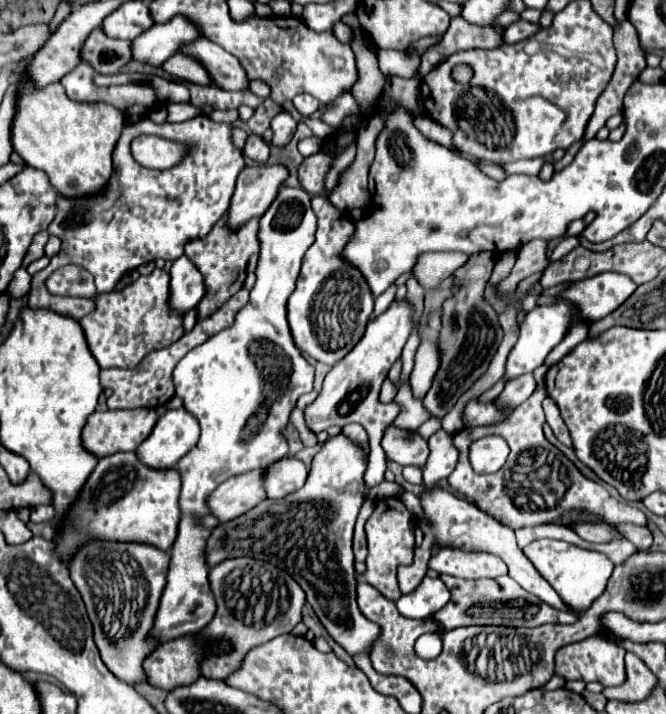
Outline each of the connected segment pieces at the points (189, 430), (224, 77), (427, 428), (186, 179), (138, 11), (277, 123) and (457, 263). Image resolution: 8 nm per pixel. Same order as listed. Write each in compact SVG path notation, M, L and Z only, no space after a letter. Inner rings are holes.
M179 407L159 417L153 433L139 445L137 455L145 465L169 469L197 445L197 439L199 421L185 407Z
M209 39L197 41L197 45L193 45L193 49L185 49L185 53L197 57L207 67L207 71L211 73L211 77L217 81L219 87L225 87L231 91L249 89L247 73L241 67L241 63L237 61L237 57L233 57L231 53L227 53L213 41L209 41Z
M427 419L421 427L415 429L415 433L421 435L423 439L429 439L437 429L441 429L441 421L437 421L437 419Z
M199 115L199 117L183 121L183 123L157 125L145 117L143 121L125 125L121 139L117 143L117 149L113 153L113 167L115 169L113 169L111 183L103 195L89 197L89 199L65 199L65 197L57 199L57 215L55 215L53 223L49 225L49 233L59 237L63 241L63 245L61 245L61 251L51 259L49 267L45 267L41 273L33 275L31 293L29 293L31 309L51 309L59 315L65 315L65 317L71 317L77 321L93 311L93 301L89 301L89 299L57 297L47 291L45 281L59 267L65 267L65 265L83 267L85 271L89 271L93 275L97 289L101 293L107 293L107 291L115 289L117 281L125 273L135 271L143 263L157 261L157 259L173 261L173 259L181 257L185 241L191 241L193 237L205 237L205 233L209 233L209 229L213 229L213 225L219 221L219 217L229 209L237 173L245 167L245 159L243 159L243 153L231 141L231 125L229 123L217 123L205 115ZM141 133L159 135L159 137L181 141L181 143L193 143L193 151L183 159L181 165L177 165L169 171L153 171L153 169L139 167L139 163L131 157L129 143Z
M125 1L121 9L113 11L103 21L103 29L105 33L109 33L109 37L121 37L133 41L153 23L155 21L151 19L151 11L145 1Z
M287 111L279 113L279 115L271 121L271 131L273 131L271 145L273 145L273 147L285 147L285 145L291 141L295 129L297 129L297 121L295 121Z
M423 253L417 257L413 275L423 289L433 289L445 281L453 271L463 267L469 261L467 253Z

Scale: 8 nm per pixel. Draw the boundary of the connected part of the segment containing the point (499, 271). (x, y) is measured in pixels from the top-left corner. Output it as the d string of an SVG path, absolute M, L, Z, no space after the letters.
M503 253L503 255L497 259L497 263L495 263L495 269L493 269L493 275L491 275L489 283L495 285L495 283L499 283L501 279L505 279L505 277L511 273L513 263L515 263L515 253Z

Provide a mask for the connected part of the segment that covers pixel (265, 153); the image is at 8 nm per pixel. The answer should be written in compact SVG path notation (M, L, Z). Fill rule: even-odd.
M249 135L247 139L247 145L245 145L245 157L249 157L251 161L257 161L257 163L265 163L269 159L269 145L259 137L259 135Z

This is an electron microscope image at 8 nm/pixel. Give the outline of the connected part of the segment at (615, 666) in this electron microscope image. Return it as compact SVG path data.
M593 635L583 641L561 647L555 657L555 673L563 675L565 679L583 679L585 683L599 681L605 687L615 687L625 681L623 655L625 655L625 649L619 643L615 643L615 639L605 635Z

